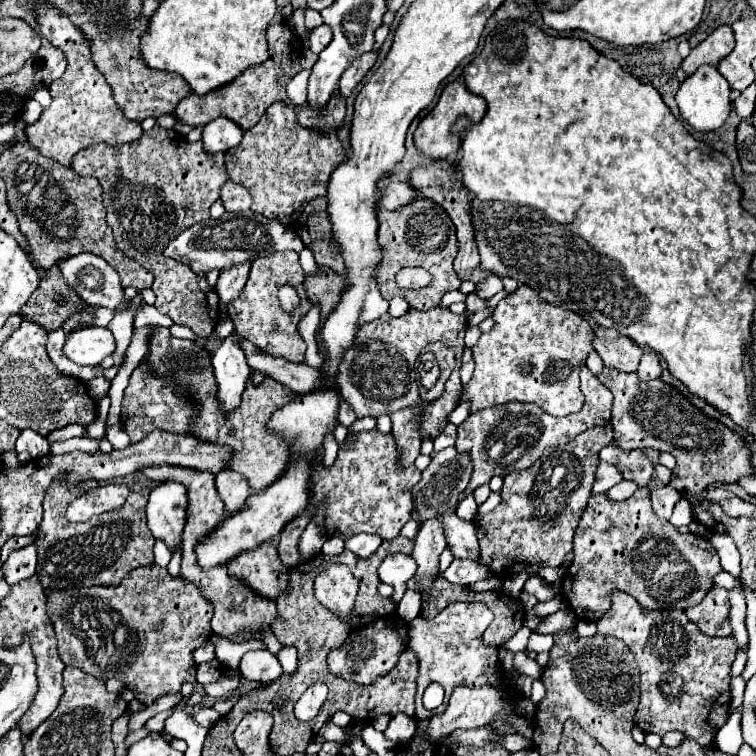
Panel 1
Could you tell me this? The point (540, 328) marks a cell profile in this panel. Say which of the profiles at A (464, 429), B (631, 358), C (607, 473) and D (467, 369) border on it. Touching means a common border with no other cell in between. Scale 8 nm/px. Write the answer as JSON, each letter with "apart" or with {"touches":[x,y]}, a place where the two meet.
{"A":{"touches":[538,406]},"B":{"touches":[591,339]},"C":"apart","D":{"touches":[474,367]}}

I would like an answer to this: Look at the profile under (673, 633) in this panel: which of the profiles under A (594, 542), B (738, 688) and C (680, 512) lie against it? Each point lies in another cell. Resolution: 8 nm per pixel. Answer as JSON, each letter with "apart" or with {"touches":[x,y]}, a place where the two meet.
{"A":{"touches":[637,602]},"B":{"touches":[731,694]},"C":"apart"}

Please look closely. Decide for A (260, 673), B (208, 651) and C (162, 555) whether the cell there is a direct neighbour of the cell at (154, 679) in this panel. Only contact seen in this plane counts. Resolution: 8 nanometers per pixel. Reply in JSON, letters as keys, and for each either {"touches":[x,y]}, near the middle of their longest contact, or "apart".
{"A":"apart","B":{"touches":[199,647]},"C":{"touches":[159,565]}}

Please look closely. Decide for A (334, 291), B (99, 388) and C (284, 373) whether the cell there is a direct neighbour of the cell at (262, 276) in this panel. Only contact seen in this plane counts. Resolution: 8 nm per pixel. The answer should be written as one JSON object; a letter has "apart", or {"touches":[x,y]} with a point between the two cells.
{"A":{"touches":[306,292]},"B":"apart","C":{"touches":[269,353]}}

